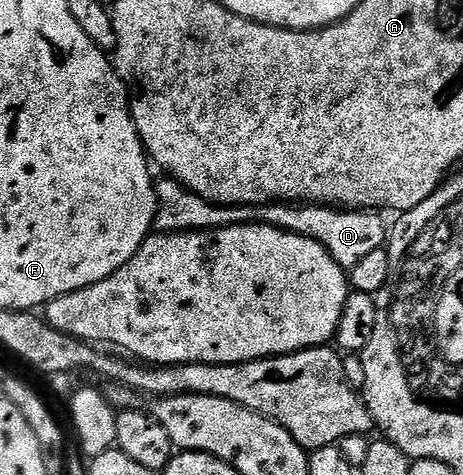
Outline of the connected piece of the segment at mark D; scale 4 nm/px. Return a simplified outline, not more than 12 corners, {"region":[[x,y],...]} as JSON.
{"region":[[169,178],[155,183],[159,232],[268,224],[320,242],[352,269],[385,247],[370,210],[210,204]]}

